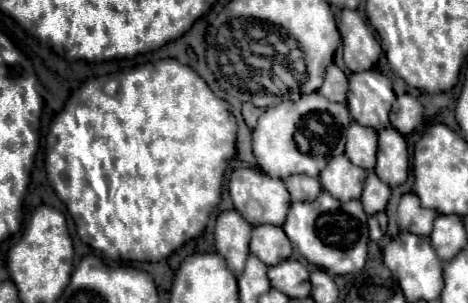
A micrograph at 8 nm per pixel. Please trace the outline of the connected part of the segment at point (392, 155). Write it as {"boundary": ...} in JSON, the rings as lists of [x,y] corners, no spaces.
{"boundary":[[[384,128],[378,132],[378,162],[374,172],[388,186],[400,186],[408,178],[408,146],[402,134],[396,134],[392,128]]]}

